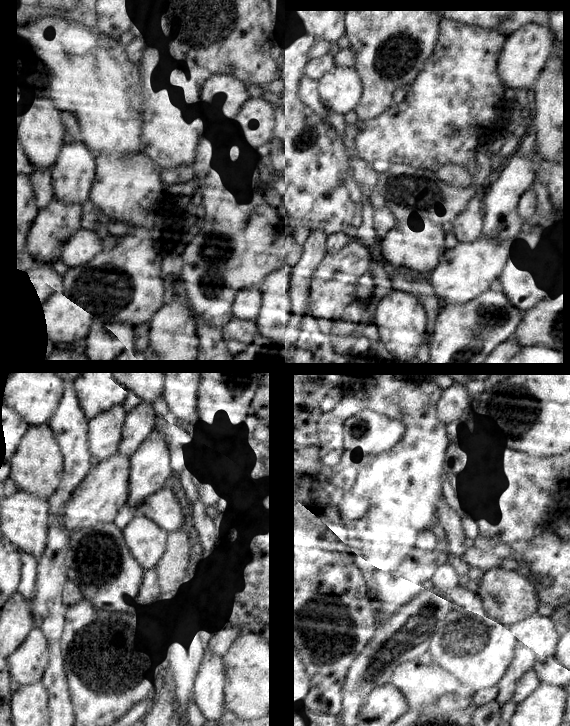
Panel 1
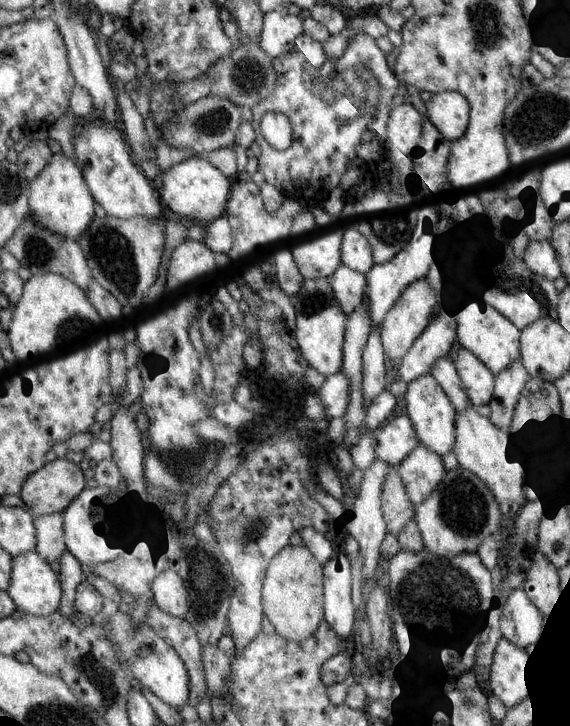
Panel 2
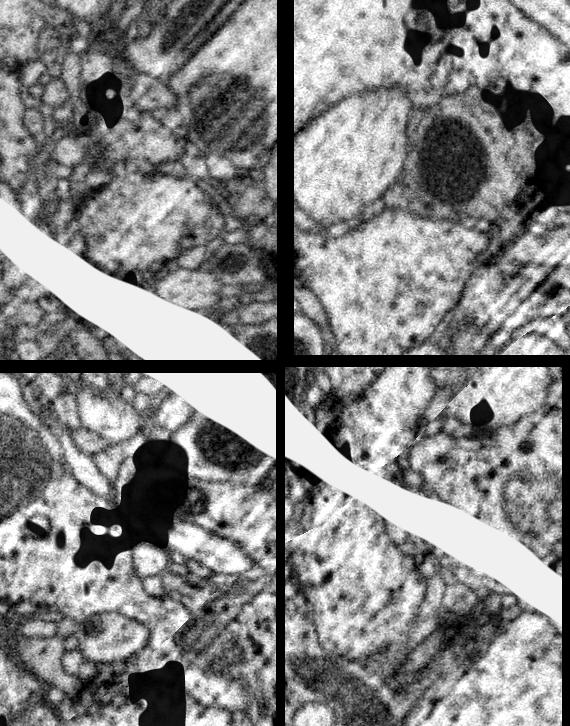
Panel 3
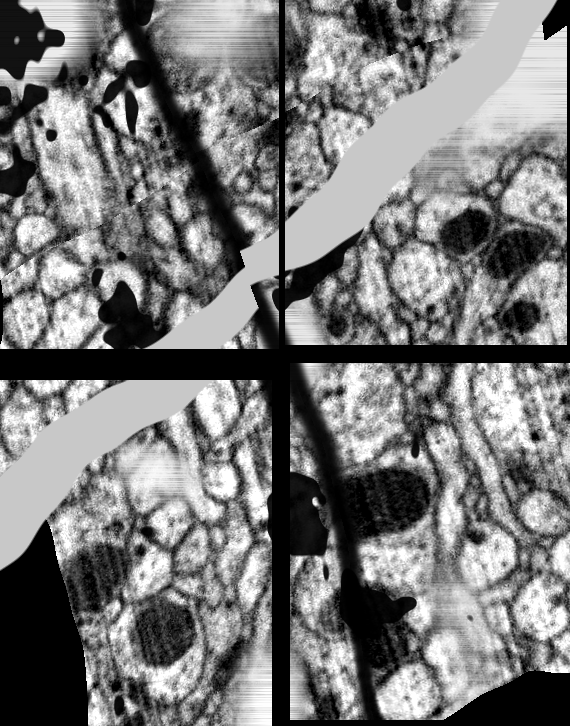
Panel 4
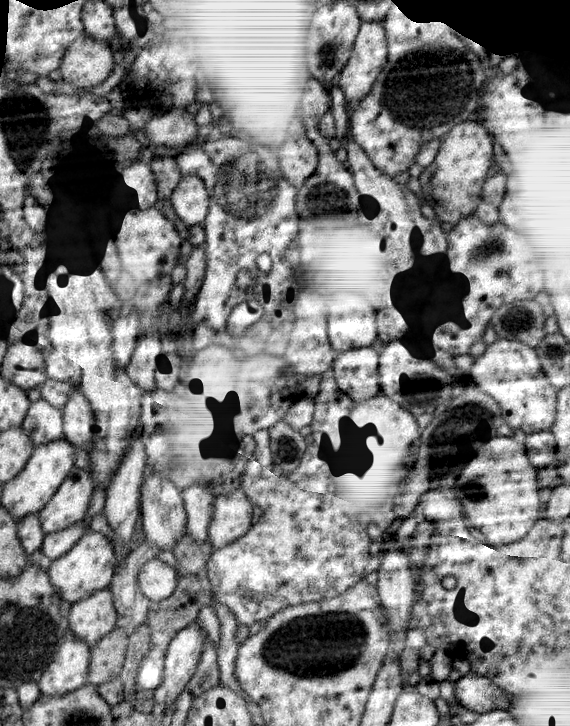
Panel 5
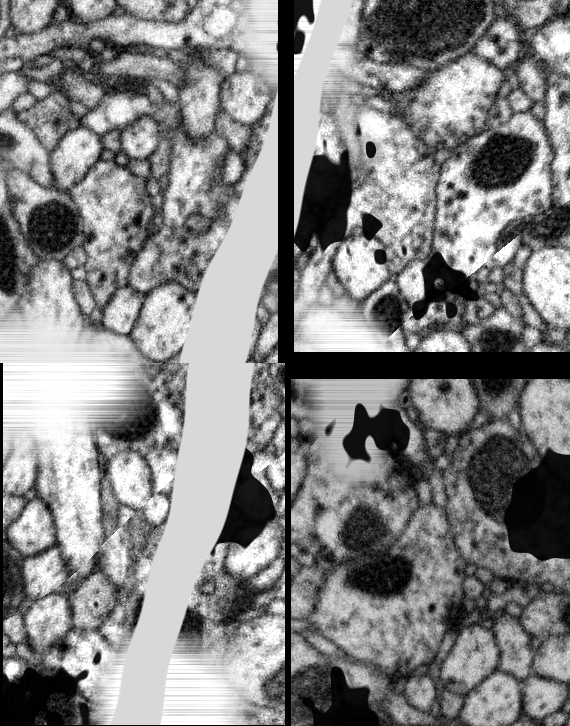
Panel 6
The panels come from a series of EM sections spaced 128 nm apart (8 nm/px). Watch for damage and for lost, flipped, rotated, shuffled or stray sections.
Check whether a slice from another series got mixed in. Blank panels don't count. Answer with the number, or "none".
3

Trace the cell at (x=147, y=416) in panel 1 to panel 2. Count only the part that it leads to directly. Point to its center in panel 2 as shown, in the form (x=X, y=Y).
(x=445, y=372)

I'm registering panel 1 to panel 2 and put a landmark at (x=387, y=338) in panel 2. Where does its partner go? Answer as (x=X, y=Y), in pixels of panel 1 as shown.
(x=165, y=398)

